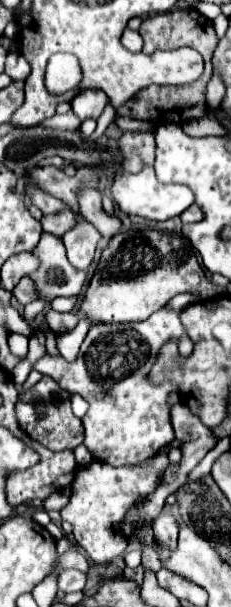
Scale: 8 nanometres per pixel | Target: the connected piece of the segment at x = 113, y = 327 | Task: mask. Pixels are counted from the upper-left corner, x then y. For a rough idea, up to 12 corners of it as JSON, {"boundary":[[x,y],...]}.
{"boundary":[[179,314],[95,324],[33,370],[89,402],[85,446],[141,464],[175,438],[173,380],[149,370]]}

